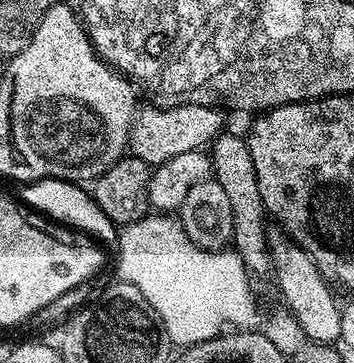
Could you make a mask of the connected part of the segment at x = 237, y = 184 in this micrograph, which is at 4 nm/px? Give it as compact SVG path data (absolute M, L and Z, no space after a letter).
M221 132L220 136L210 146L212 158L212 177L226 191L230 198L230 211L232 212L232 239L234 252L242 259L248 268L249 274L267 274L268 263L268 229L262 195L258 191L258 179L254 175L254 159L250 159L248 142L243 136L236 133Z

